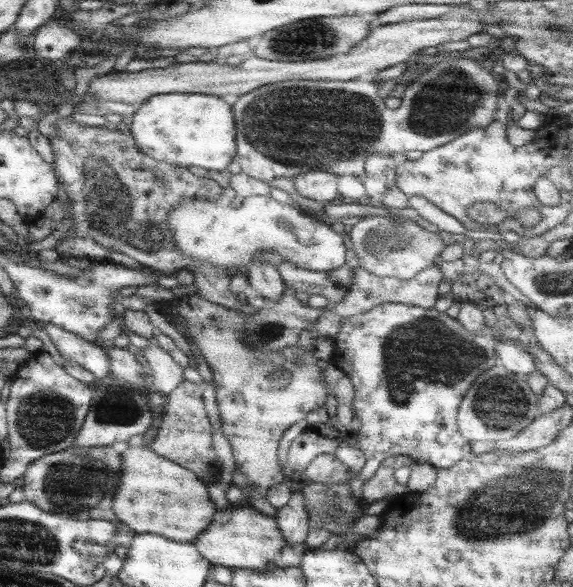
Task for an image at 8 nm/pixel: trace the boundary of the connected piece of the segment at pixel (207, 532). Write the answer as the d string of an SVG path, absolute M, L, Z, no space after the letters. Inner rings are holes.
M228 507L225 511L217 510L207 528L190 543L211 565L226 566L229 569L262 569L266 563L276 560L284 542L276 529L274 516L265 516L253 507Z

